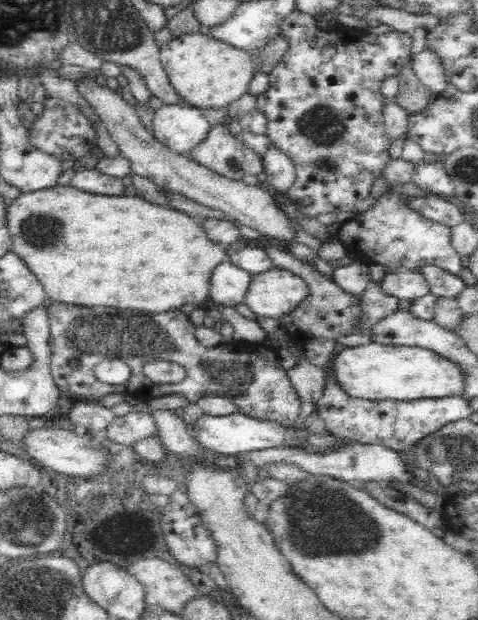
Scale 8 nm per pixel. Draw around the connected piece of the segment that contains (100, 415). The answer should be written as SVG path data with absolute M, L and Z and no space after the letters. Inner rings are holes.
M73 402L68 410L69 423L77 429L78 434L87 432L90 434L105 432L113 422L114 413L97 402Z

